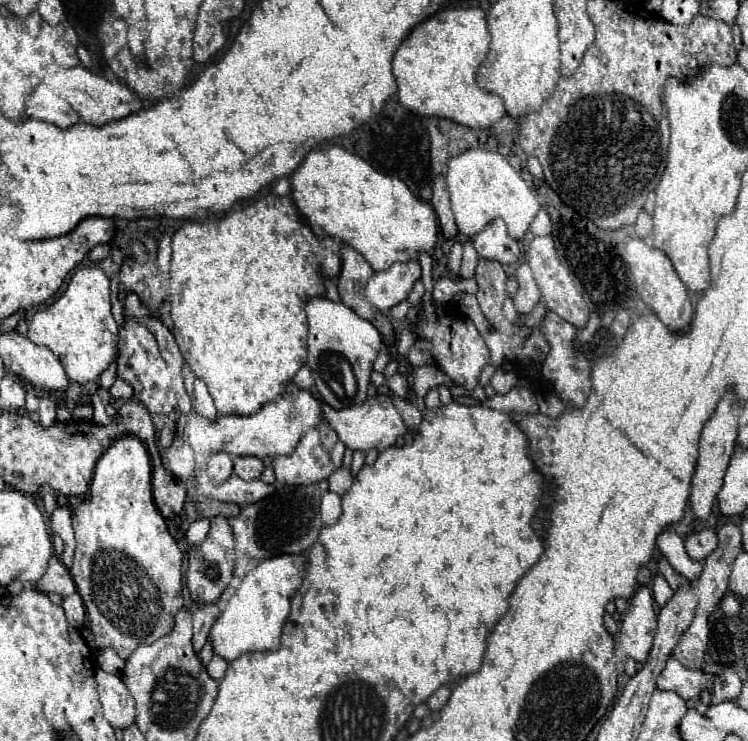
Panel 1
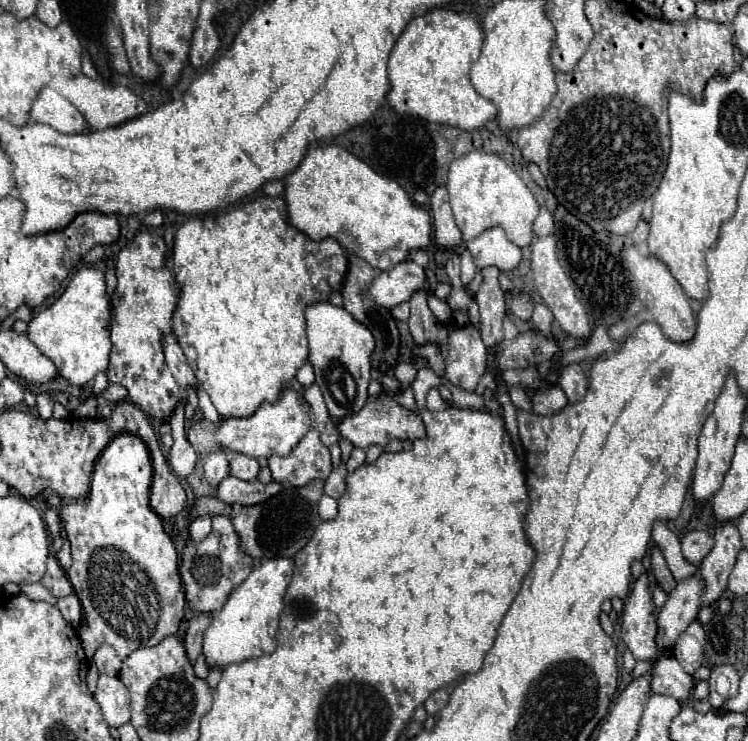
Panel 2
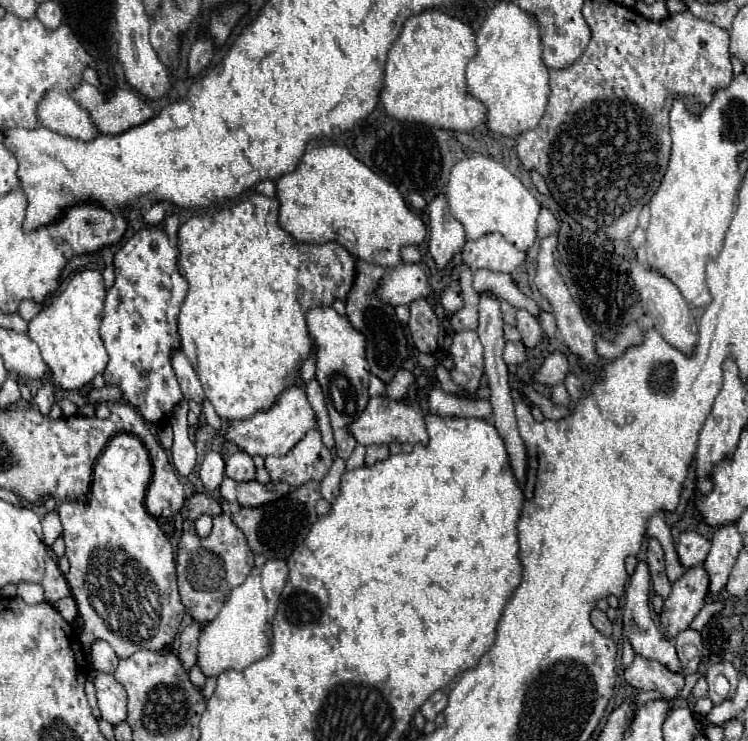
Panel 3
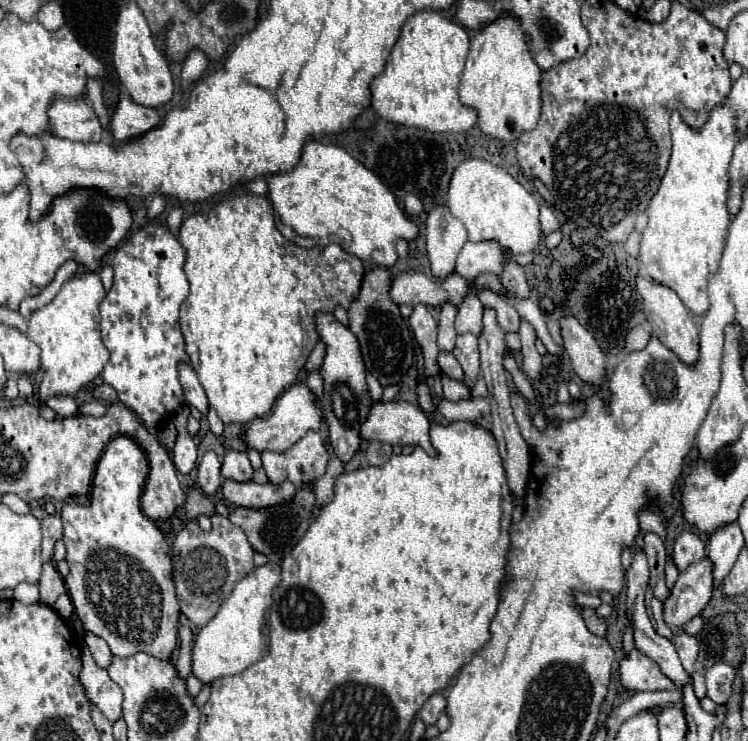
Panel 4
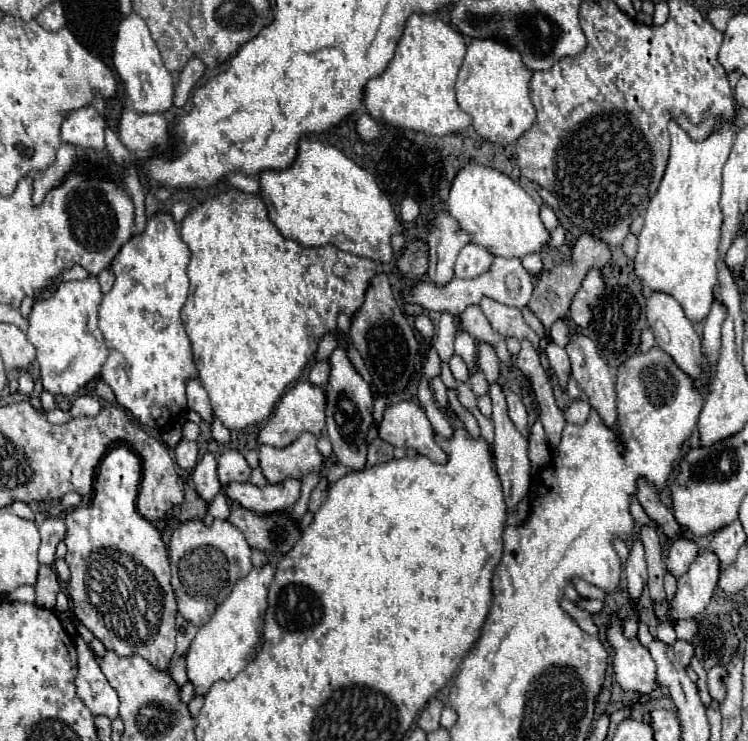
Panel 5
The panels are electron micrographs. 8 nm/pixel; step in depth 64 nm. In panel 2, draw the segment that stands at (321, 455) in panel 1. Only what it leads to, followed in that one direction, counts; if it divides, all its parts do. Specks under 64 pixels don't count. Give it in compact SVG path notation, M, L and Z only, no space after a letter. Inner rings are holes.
M310 428L290 454L270 456L268 468L274 482L306 486L310 480L324 480L332 472L332 460L328 448L320 442L318 430Z

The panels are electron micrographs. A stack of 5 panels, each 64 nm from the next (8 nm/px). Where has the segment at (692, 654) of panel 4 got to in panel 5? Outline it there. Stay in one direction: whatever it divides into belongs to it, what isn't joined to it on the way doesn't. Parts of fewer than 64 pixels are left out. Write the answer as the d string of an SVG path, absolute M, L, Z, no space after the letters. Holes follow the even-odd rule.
M676 640L676 644L674 644L672 648L674 648L674 654L676 654L676 660L678 660L682 666L688 666L688 662L690 662L690 656L694 654L694 646L692 646L690 642Z

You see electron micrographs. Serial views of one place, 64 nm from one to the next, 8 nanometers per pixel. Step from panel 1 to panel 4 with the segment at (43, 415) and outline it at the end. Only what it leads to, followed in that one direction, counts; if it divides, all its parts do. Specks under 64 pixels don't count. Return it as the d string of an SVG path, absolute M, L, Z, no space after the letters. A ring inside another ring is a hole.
M86 272L82 278L70 278L60 292L56 294L56 298L52 302L48 302L46 306L42 306L40 310L36 310L28 322L28 338L40 346L40 362L42 362L42 370L44 370L44 378L42 384L38 388L40 392L40 400L44 404L44 400L48 396L58 396L58 394L74 394L78 392L82 386L86 386L88 382L92 382L96 376L100 376L104 364L110 358L110 352L106 350L106 346L102 344L102 336L100 336L100 312L98 306L104 298L104 288L100 282L100 276L94 272Z

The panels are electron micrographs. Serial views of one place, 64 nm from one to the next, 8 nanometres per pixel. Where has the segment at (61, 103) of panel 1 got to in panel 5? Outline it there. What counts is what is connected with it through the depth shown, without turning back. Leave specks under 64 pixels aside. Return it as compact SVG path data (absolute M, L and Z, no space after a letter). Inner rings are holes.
M94 106L74 110L62 124L62 142L82 150L104 150L106 118Z

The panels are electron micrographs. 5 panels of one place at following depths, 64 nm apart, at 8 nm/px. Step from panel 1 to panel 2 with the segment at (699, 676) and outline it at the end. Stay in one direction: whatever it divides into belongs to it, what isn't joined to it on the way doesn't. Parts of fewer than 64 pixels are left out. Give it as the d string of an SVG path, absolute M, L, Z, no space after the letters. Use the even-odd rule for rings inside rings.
M660 658L656 662L636 662L632 678L640 678L642 674L650 674L650 688L654 694L672 696L684 700L690 696L694 682L692 676L682 670L682 666L674 658Z

